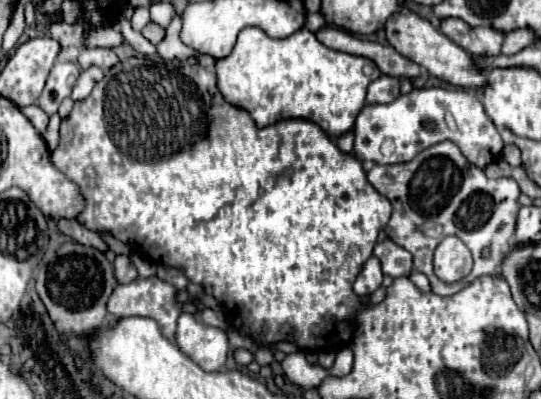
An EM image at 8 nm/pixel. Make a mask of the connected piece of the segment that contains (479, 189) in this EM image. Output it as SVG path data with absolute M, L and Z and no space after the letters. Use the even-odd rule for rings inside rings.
M442 141L424 149L408 163L374 165L368 171L368 181L376 189L386 189L384 195L388 195L394 211L384 231L394 243L412 253L414 269L430 279L432 293L454 295L482 275L500 275L500 265L510 253L510 239L520 209L520 187L514 179L488 179L482 169L466 161L454 143ZM448 235L460 237L474 255L472 273L464 281L450 285L436 279L432 271L432 253L440 239ZM486 245L490 245L488 261L482 259Z

